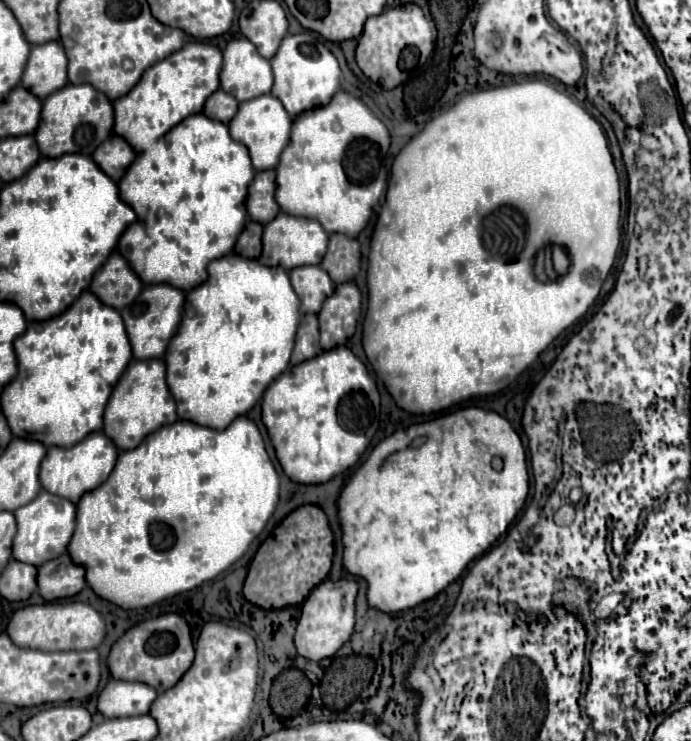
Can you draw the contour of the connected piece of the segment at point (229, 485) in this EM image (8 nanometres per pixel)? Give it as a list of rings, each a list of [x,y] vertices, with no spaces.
[[[246,416],[236,418],[222,432],[192,424],[188,420],[178,420],[176,424],[158,428],[156,432],[148,434],[140,442],[140,446],[136,446],[134,450],[120,452],[116,466],[112,470],[112,476],[100,488],[94,488],[92,492],[86,492],[80,498],[78,508],[76,508],[76,530],[74,530],[72,540],[68,544],[68,554],[72,556],[74,564],[80,564],[86,570],[86,582],[90,584],[90,588],[100,598],[104,598],[104,600],[108,600],[108,602],[112,602],[112,604],[116,604],[124,610],[146,608],[146,606],[158,604],[166,598],[188,592],[192,588],[200,586],[202,582],[216,578],[220,572],[224,572],[228,566],[232,566],[240,556],[244,556],[244,552],[248,550],[252,540],[264,530],[266,522],[270,520],[270,516],[276,510],[276,504],[278,504],[278,474],[276,474],[276,470],[274,470],[274,466],[272,466],[272,462],[266,454],[262,434],[250,418],[246,418]]]

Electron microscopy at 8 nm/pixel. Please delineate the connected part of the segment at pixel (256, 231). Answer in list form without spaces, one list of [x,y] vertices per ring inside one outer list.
[[[248,222],[240,234],[234,252],[244,258],[260,258],[262,254],[262,226],[258,222]]]

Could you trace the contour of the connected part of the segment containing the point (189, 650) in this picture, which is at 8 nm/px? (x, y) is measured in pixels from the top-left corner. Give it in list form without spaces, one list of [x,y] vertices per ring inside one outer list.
[[[164,614],[146,620],[130,628],[122,638],[118,638],[108,654],[108,670],[114,680],[134,680],[156,688],[158,694],[172,688],[192,666],[194,644],[186,620],[178,614]]]

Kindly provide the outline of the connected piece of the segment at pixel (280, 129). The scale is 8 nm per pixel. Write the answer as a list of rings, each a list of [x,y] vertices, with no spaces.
[[[264,94],[264,96],[258,96],[258,98],[242,102],[238,112],[236,112],[236,116],[228,124],[228,128],[232,132],[232,138],[240,140],[240,144],[244,144],[248,148],[248,152],[252,156],[254,170],[276,168],[278,158],[280,158],[284,146],[288,144],[290,126],[292,126],[292,118],[284,110],[280,100],[274,98],[272,94]]]

